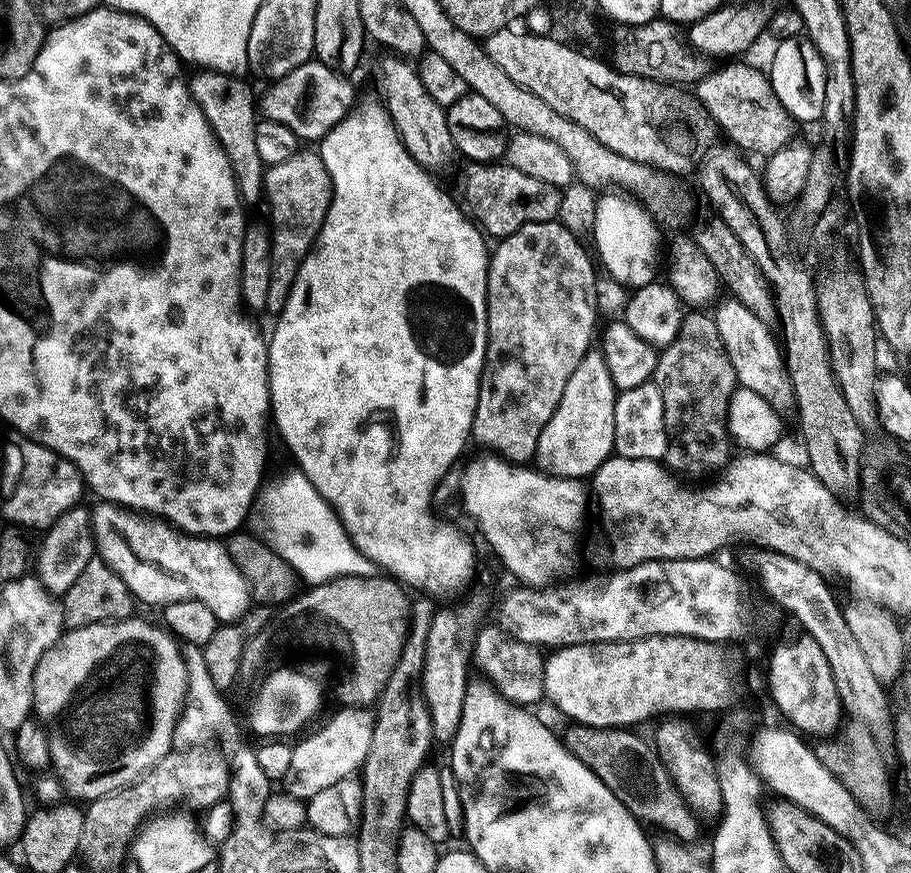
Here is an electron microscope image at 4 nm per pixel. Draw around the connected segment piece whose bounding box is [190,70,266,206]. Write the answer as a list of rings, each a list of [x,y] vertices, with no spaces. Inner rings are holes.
[[[204,70],[199,74],[201,76],[191,77],[190,80],[192,96],[199,102],[205,118],[208,119],[208,124],[212,127],[212,132],[220,139],[224,152],[232,162],[232,173],[236,176],[236,184],[240,188],[243,203],[251,206],[256,199],[259,197],[261,199],[264,173],[266,171],[266,166],[258,158],[258,145],[254,142],[254,138],[256,137],[256,121],[258,119],[258,108],[254,103],[254,96],[252,100],[251,90],[235,75],[213,72],[211,70]]]

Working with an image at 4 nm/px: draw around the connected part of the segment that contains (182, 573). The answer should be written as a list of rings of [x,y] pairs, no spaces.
[[[100,502],[97,505],[96,509],[94,507],[91,509],[90,515],[92,538],[98,549],[99,559],[107,562],[118,574],[118,578],[126,582],[126,586],[139,603],[141,600],[144,604],[163,606],[183,600],[206,602],[206,606],[214,610],[217,621],[225,624],[234,624],[249,612],[250,605],[253,603],[252,589],[248,587],[248,579],[240,573],[239,566],[232,560],[227,543],[211,536],[185,534],[163,518],[141,514],[122,504]]]

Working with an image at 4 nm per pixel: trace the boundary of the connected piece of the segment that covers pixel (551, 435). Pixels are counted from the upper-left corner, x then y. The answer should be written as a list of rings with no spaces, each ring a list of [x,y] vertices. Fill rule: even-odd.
[[[588,351],[582,362],[578,362],[578,370],[570,374],[570,382],[566,382],[566,390],[562,390],[562,402],[558,402],[558,410],[550,414],[550,422],[546,422],[538,438],[535,467],[541,473],[565,480],[579,481],[582,476],[591,477],[596,473],[616,447],[614,406],[617,395],[604,357],[599,351]]]

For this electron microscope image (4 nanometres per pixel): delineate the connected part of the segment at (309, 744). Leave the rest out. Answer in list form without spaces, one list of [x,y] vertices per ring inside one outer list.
[[[344,706],[329,724],[324,724],[313,736],[308,736],[299,745],[293,747],[290,758],[290,770],[284,775],[283,783],[288,784],[287,791],[301,800],[318,794],[335,784],[343,785],[351,772],[358,773],[364,767],[364,760],[370,750],[373,713],[364,706]]]

